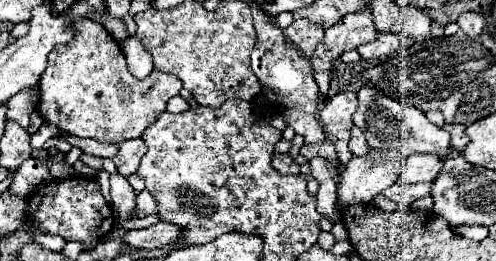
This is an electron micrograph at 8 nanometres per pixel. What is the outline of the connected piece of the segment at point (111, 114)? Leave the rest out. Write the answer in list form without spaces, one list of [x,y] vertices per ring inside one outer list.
[[[77,18],[75,38],[65,46],[57,46],[49,54],[49,64],[41,74],[39,82],[41,100],[37,110],[47,122],[57,124],[63,132],[69,132],[73,136],[93,138],[97,142],[123,142],[129,138],[139,138],[143,130],[151,126],[151,122],[155,122],[155,118],[159,118],[161,112],[165,112],[167,100],[171,96],[177,96],[181,88],[183,86],[179,78],[175,78],[173,74],[151,72],[145,80],[137,80],[135,76],[131,76],[117,40],[103,26],[99,26],[99,22]]]

